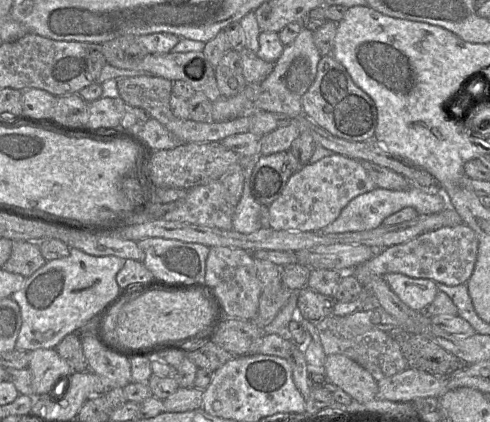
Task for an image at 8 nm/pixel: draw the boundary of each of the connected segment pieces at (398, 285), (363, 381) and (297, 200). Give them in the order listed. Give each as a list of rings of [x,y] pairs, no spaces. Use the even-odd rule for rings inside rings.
[[[399,273],[382,277],[401,301],[417,312],[424,312],[438,293],[437,283],[430,279],[410,278]]]
[[[344,355],[326,356],[324,368],[326,382],[331,382],[346,392],[358,403],[375,399],[378,392],[377,382],[363,367]]]
[[[332,154],[314,164],[307,164],[290,177],[280,196],[267,207],[267,226],[275,230],[319,232],[334,222],[352,199],[376,188],[360,161]]]

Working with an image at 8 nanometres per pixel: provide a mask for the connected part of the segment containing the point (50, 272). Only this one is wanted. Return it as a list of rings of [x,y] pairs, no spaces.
[[[70,248],[68,256],[46,261],[26,278],[23,287],[11,298],[20,307],[22,324],[15,344],[19,351],[55,348],[68,334],[75,332],[118,292],[116,275],[125,263],[117,256],[93,256]]]

